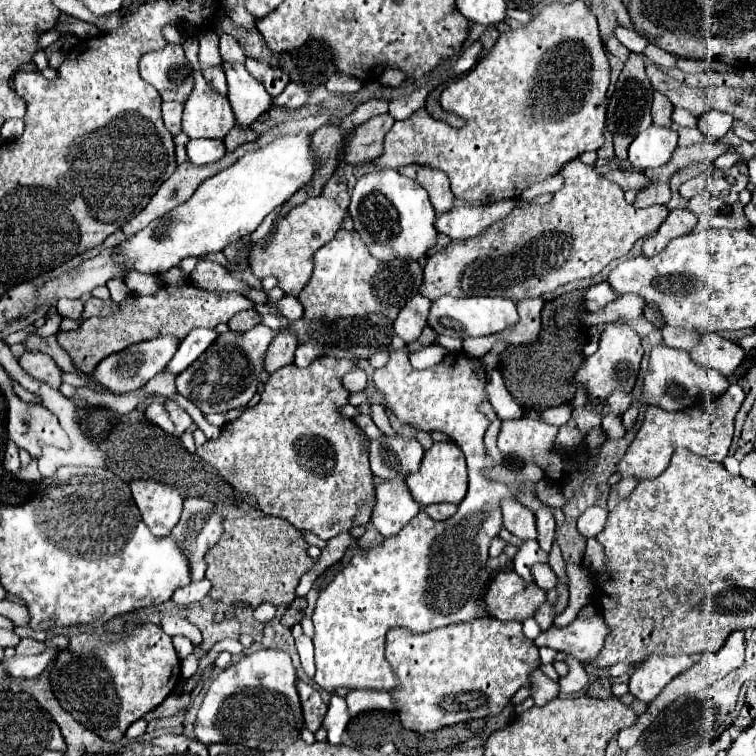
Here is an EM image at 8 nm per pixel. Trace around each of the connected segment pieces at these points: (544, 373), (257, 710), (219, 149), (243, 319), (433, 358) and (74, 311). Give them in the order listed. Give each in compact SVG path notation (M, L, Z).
M583 292L563 294L543 306L543 328L535 342L523 346L509 346L501 356L501 374L509 394L521 408L535 408L543 412L547 408L573 400L577 382L575 372L583 364L583 346L587 344L587 332L579 324L585 316Z
M255 650L249 656L243 656L237 664L225 668L211 684L205 700L197 712L195 720L195 738L203 744L243 744L255 750L283 750L291 746L303 728L301 704L295 690L295 668L289 654L281 650Z
M199 138L199 140L189 140L187 142L187 156L197 166L213 164L219 158L223 158L225 152L227 150L223 146L223 140L205 140L205 138Z
M251 308L251 310L245 310L245 312L239 312L235 314L231 320L229 320L229 328L235 330L235 332L243 332L243 330L249 330L251 326L259 324L259 314Z
M431 344L431 346L427 346L427 348L421 348L421 350L417 350L417 352L411 352L411 354L409 354L409 360L411 360L411 366L413 366L413 368L423 370L423 368L429 368L429 366L441 362L443 356L445 356L445 352L447 352L445 348L441 348L441 346L437 346L437 344Z
M61 298L55 308L57 308L57 312L59 312L63 318L79 320L79 318L81 318L81 312L83 312L83 302L81 302L81 300L67 300L67 298Z

